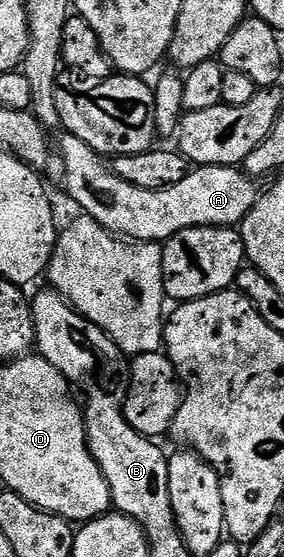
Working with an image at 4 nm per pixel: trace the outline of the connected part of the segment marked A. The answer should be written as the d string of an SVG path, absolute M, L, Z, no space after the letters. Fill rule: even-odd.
M64 134L59 143L59 155L63 158L63 187L67 195L80 207L82 214L88 219L97 221L112 235L120 236L128 241L154 243L171 239L181 229L190 227L235 227L242 224L243 219L253 209L255 200L261 194L256 180L239 167L201 167L188 170L185 181L177 181L169 189L141 189L129 181L125 181L81 137Z

